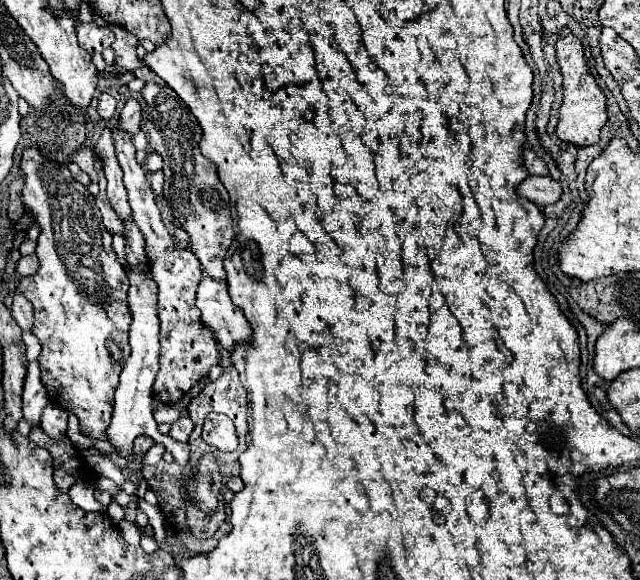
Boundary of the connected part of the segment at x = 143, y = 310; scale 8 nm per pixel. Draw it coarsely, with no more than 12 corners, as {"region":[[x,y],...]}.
{"region":[[151,260],[131,268],[131,356],[107,430],[117,454],[141,434],[187,466],[189,448],[157,430],[151,384],[159,370]]}

